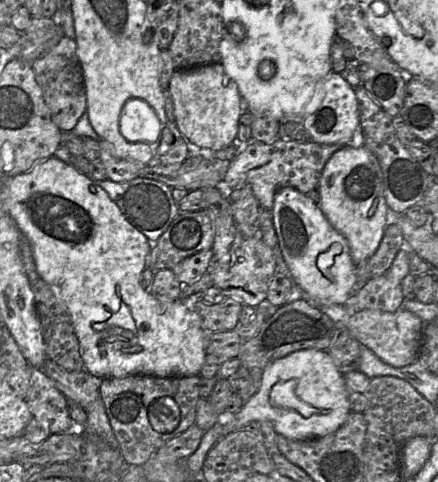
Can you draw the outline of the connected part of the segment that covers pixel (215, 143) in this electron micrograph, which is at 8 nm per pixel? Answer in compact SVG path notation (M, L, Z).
M220 62L175 70L168 92L174 103L175 123L195 150L216 152L234 142L245 106L236 82L226 74Z

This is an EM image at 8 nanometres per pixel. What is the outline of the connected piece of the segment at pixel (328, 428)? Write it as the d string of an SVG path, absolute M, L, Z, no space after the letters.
M304 349L277 359L265 367L258 391L231 417L225 416L229 414L228 412L219 414L217 422L227 427L227 433L230 433L243 429L251 421L270 421L277 435L291 440L310 440L337 431L345 423L350 412L351 407L344 376L336 368L330 354L324 350Z

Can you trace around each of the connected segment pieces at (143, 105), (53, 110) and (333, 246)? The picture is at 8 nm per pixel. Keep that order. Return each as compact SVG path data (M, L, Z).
M128 100L120 116L120 132L129 142L154 143L161 138L162 127L152 107L144 100Z
M62 36L49 52L33 61L31 65L53 122L62 132L71 132L87 110L86 85L76 41Z
M293 187L277 191L271 218L293 283L313 301L319 301L319 309L339 328L344 328L354 313L350 313L343 304L353 294L356 283L356 265L346 238L330 224L312 199Z

